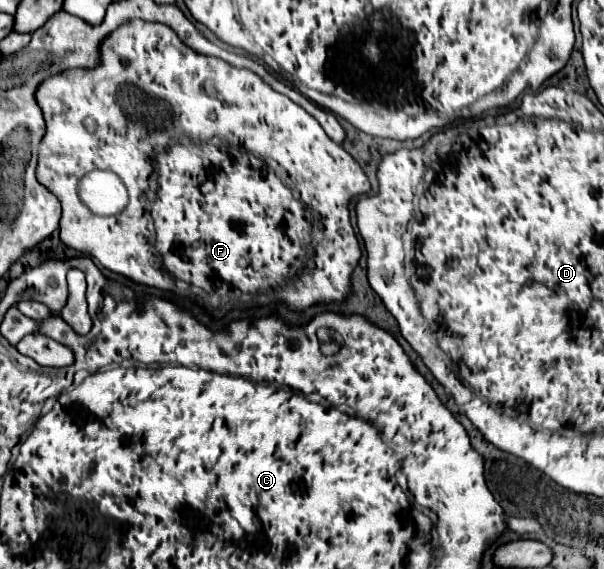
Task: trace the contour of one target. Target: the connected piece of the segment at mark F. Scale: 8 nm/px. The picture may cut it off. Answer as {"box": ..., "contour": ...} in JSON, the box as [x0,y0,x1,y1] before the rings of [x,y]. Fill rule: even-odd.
{"box":[36,21,370,311],"contour":[[[134,21],[128,25],[122,25],[118,31],[114,31],[104,43],[102,43],[102,65],[96,69],[70,69],[64,71],[60,75],[54,75],[50,79],[46,79],[38,91],[36,91],[36,101],[44,111],[44,119],[46,119],[46,135],[40,143],[40,165],[38,165],[38,181],[44,183],[62,203],[62,219],[60,219],[60,239],[64,241],[66,247],[78,249],[80,253],[94,257],[102,267],[126,275],[128,279],[136,281],[136,283],[144,283],[150,287],[160,287],[160,289],[174,289],[174,283],[170,281],[170,277],[174,279],[182,279],[188,285],[198,285],[200,289],[204,289],[208,295],[212,293],[220,293],[220,295],[238,295],[240,293],[256,293],[256,291],[264,291],[264,289],[272,289],[272,287],[284,287],[288,283],[288,289],[284,289],[282,295],[284,301],[288,303],[290,309],[294,311],[304,311],[306,307],[314,305],[314,303],[330,303],[330,301],[344,301],[346,295],[350,293],[350,275],[360,259],[360,245],[358,245],[357,236],[354,235],[354,229],[350,225],[350,213],[348,213],[348,201],[352,195],[360,195],[370,191],[370,183],[364,175],[364,171],[360,169],[360,165],[342,149],[342,145],[334,143],[328,135],[324,135],[322,127],[318,125],[316,119],[312,119],[312,115],[308,115],[304,109],[300,109],[294,101],[290,101],[286,95],[276,93],[272,87],[268,87],[256,73],[248,71],[248,69],[236,69],[230,63],[216,59],[216,57],[208,57],[202,53],[192,51],[186,43],[182,43],[182,39],[168,27],[168,25],[160,25],[160,23],[144,23],[144,21]],[[136,87],[140,91],[146,91],[148,95],[152,95],[150,99],[144,97],[136,97]],[[190,115],[198,115],[198,117],[210,117],[212,121],[224,121],[224,117],[230,117],[230,127],[234,131],[230,143],[222,143],[220,139],[210,139],[208,143],[172,143],[164,153],[158,153],[158,145],[162,143],[158,135],[162,135],[164,131],[170,131],[170,119],[178,119],[178,117],[190,117]],[[94,169],[108,169],[114,171],[116,175],[120,175],[120,179],[126,183],[129,193],[129,203],[126,205],[126,211],[114,217],[100,217],[88,211],[86,205],[80,205],[80,199],[76,199],[76,187],[80,183],[80,179],[94,171]],[[280,183],[284,183],[294,197],[280,197]],[[158,191],[158,199],[154,199],[154,203],[148,199],[150,193]],[[310,213],[314,213],[318,217],[318,221],[322,223],[322,239],[316,245],[314,257],[310,259],[310,267],[304,267],[304,251],[306,245],[312,241],[310,235]],[[152,219],[154,225],[154,235],[150,236],[150,231],[144,231],[143,228],[149,224]]]}

